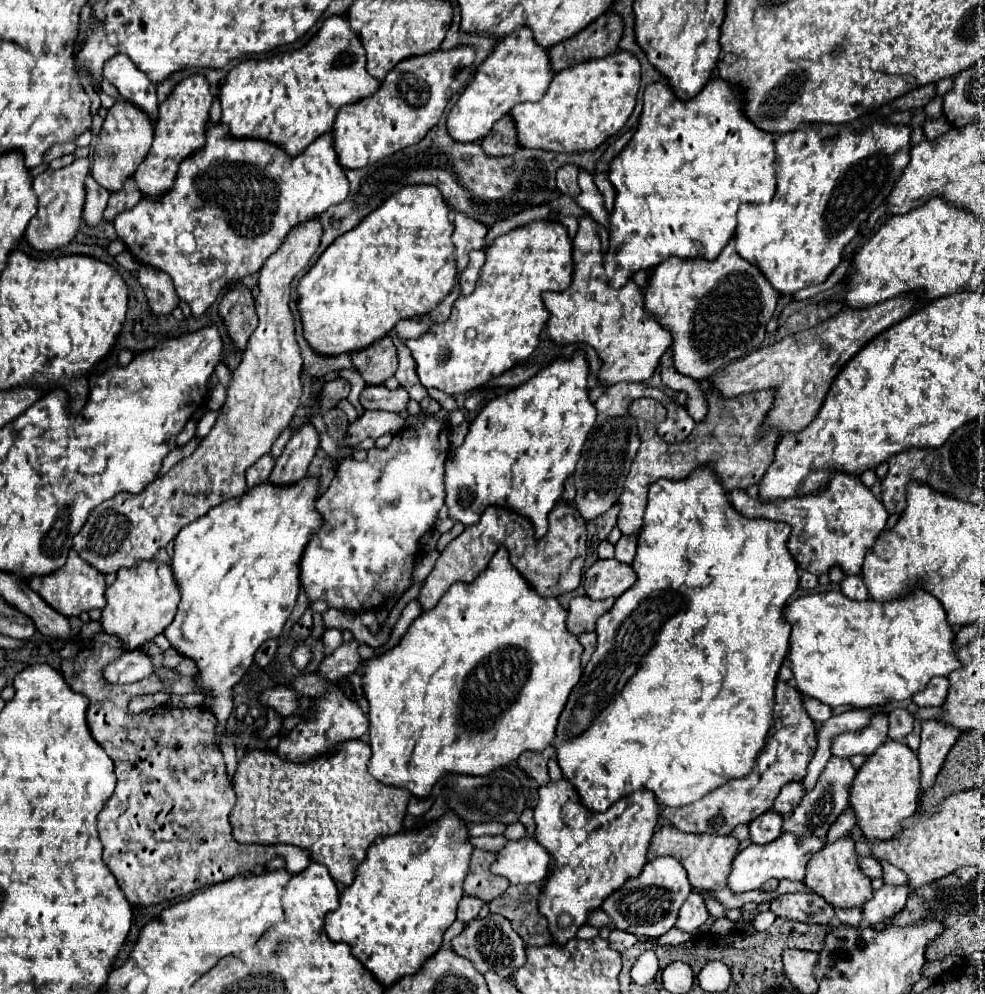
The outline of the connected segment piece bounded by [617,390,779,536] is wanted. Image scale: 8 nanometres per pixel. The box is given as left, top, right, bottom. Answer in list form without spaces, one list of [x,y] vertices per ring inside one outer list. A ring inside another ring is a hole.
[[[773,390],[763,392],[751,392],[749,396],[741,394],[733,400],[723,400],[717,392],[707,394],[709,402],[709,414],[703,422],[695,426],[695,442],[685,440],[679,446],[665,444],[657,430],[647,428],[647,424],[641,424],[639,420],[639,432],[641,432],[641,448],[637,452],[637,458],[631,464],[631,472],[625,480],[625,492],[619,496],[619,520],[617,528],[623,536],[637,534],[643,526],[643,512],[647,504],[647,488],[659,478],[667,480],[685,480],[695,472],[699,466],[711,468],[721,482],[723,490],[731,494],[735,488],[745,490],[751,484],[759,484],[765,470],[773,462],[775,444],[779,440],[777,430],[765,430],[763,436],[759,436],[763,428],[765,414],[773,406]],[[701,440],[701,446],[699,446]]]

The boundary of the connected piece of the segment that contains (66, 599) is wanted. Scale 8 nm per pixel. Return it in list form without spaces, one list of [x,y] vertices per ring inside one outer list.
[[[71,550],[69,552],[69,558],[67,558],[67,564],[49,574],[49,576],[43,576],[43,578],[31,578],[29,580],[29,586],[51,606],[55,608],[59,614],[71,618],[71,616],[79,616],[81,612],[89,612],[93,608],[105,608],[105,590],[107,590],[107,584],[105,584],[105,576],[101,572],[97,572],[91,564],[87,564],[85,560],[81,560],[81,556]]]

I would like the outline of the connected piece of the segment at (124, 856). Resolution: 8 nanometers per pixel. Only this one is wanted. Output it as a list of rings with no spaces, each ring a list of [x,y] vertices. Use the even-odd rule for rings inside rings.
[[[101,634],[101,642],[93,640],[89,648],[81,650],[75,660],[63,660],[61,662],[61,674],[69,688],[73,692],[83,694],[89,700],[87,708],[87,726],[93,736],[93,740],[107,752],[107,756],[115,764],[117,774],[117,788],[113,796],[109,798],[109,804],[105,804],[105,810],[99,820],[99,838],[103,844],[103,860],[111,868],[113,876],[117,878],[119,888],[123,890],[125,898],[131,904],[149,906],[149,904],[161,904],[161,902],[173,902],[179,898],[185,898],[193,894],[195,890],[209,888],[213,884],[231,880],[239,874],[253,874],[261,870],[271,858],[283,856],[289,872],[299,874],[307,868],[309,852],[297,846],[277,844],[277,846],[259,846],[259,844],[239,844],[231,836],[231,824],[229,824],[229,812],[235,804],[235,792],[233,786],[227,780],[225,774],[225,760],[219,752],[219,748],[207,746],[205,740],[215,736],[215,716],[203,706],[197,708],[155,708],[141,714],[129,714],[127,704],[133,696],[139,694],[153,694],[161,688],[159,678],[145,678],[135,684],[125,686],[111,686],[105,684],[105,678],[101,676],[103,668],[117,660],[117,656],[123,654],[119,648],[119,640],[115,636],[109,636],[109,642],[105,642],[107,634]]]

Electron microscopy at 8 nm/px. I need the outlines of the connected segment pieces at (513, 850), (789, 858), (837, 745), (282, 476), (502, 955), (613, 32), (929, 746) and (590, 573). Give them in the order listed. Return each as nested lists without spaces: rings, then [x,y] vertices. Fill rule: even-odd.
[[[521,838],[521,840],[509,840],[499,852],[495,862],[491,864],[491,872],[497,876],[507,878],[511,884],[541,884],[547,876],[549,866],[549,854],[541,844],[537,844],[533,838]]]
[[[783,832],[779,838],[775,838],[769,844],[763,844],[763,846],[749,844],[733,860],[727,884],[729,884],[729,888],[733,892],[747,892],[747,890],[759,890],[763,886],[763,882],[767,882],[769,878],[777,878],[777,880],[803,880],[805,878],[805,868],[807,868],[809,860],[821,848],[823,848],[823,840],[819,840],[815,836],[811,836],[811,838],[795,836],[795,834],[789,834],[789,832]]]
[[[883,712],[873,716],[869,726],[857,732],[845,732],[835,736],[831,742],[831,754],[839,758],[849,758],[853,754],[871,756],[885,740],[887,740],[887,714]]]
[[[303,424],[299,428],[299,432],[295,432],[291,436],[291,440],[287,442],[281,458],[275,462],[275,468],[269,476],[269,484],[277,486],[291,486],[299,480],[303,480],[303,476],[307,474],[307,466],[313,460],[315,452],[319,448],[319,436],[317,430],[311,424]]]
[[[485,918],[485,920],[473,920],[465,926],[465,930],[451,940],[451,950],[463,958],[467,958],[481,974],[493,970],[501,978],[511,978],[523,964],[525,964],[525,946],[519,934],[511,928],[511,922],[505,918]]]
[[[613,12],[599,16],[585,30],[581,30],[573,38],[553,46],[547,52],[553,72],[561,72],[575,64],[581,64],[581,62],[587,62],[593,58],[605,58],[605,56],[617,52],[621,34],[623,34],[621,16],[617,16]]]
[[[937,720],[923,722],[921,728],[921,746],[917,750],[919,762],[921,762],[921,774],[919,774],[919,786],[921,794],[933,786],[937,772],[941,770],[947,752],[959,738],[959,730],[951,726],[943,726]]]
[[[615,558],[597,560],[591,568],[587,568],[583,588],[591,600],[619,598],[633,586],[635,580],[635,572],[629,564],[623,564]]]

